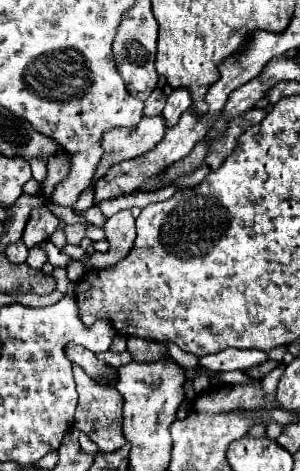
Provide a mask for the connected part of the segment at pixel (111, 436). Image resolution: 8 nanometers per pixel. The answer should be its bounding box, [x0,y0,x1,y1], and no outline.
[73,363,125,451]

